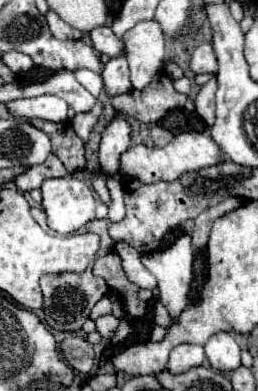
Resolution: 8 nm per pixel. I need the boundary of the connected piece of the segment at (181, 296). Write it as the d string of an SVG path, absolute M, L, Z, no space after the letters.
M182 234L168 250L142 256L142 264L156 276L160 300L174 320L188 304L194 260L192 248L190 234Z

